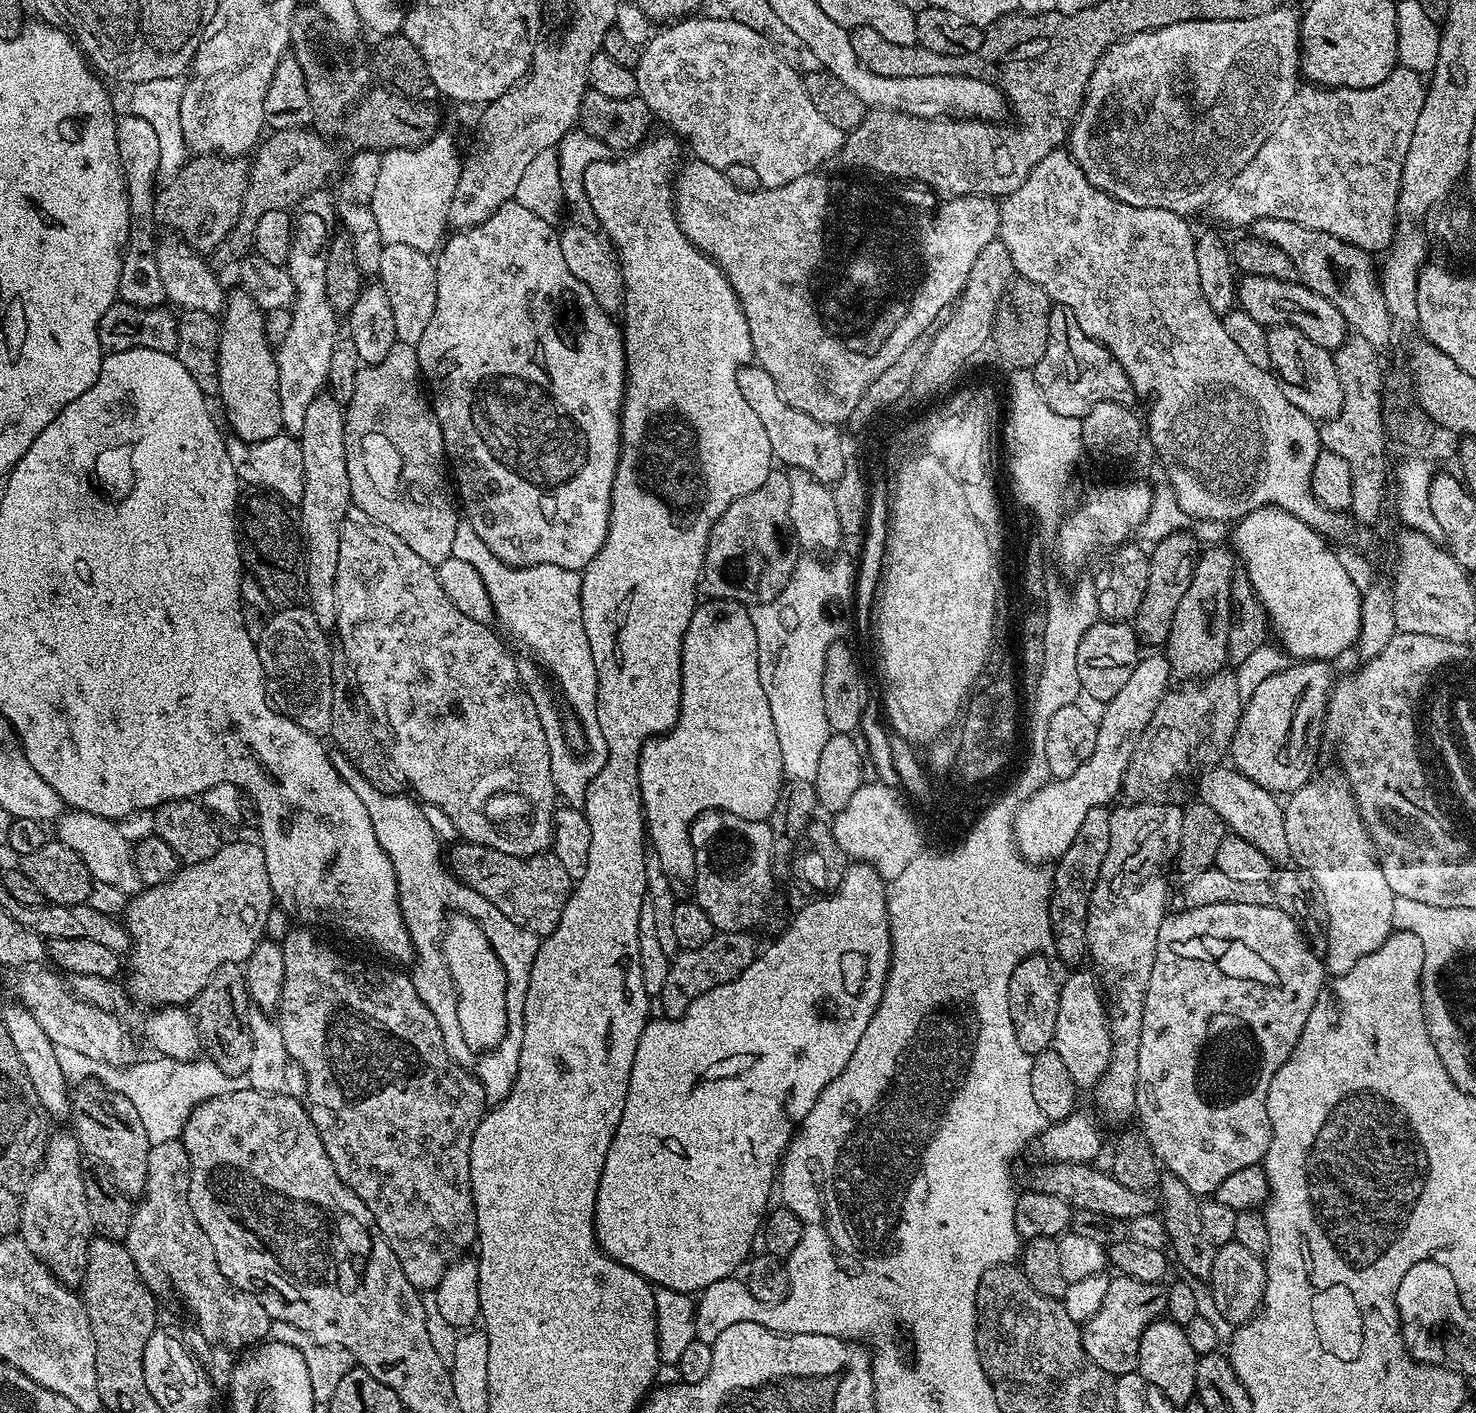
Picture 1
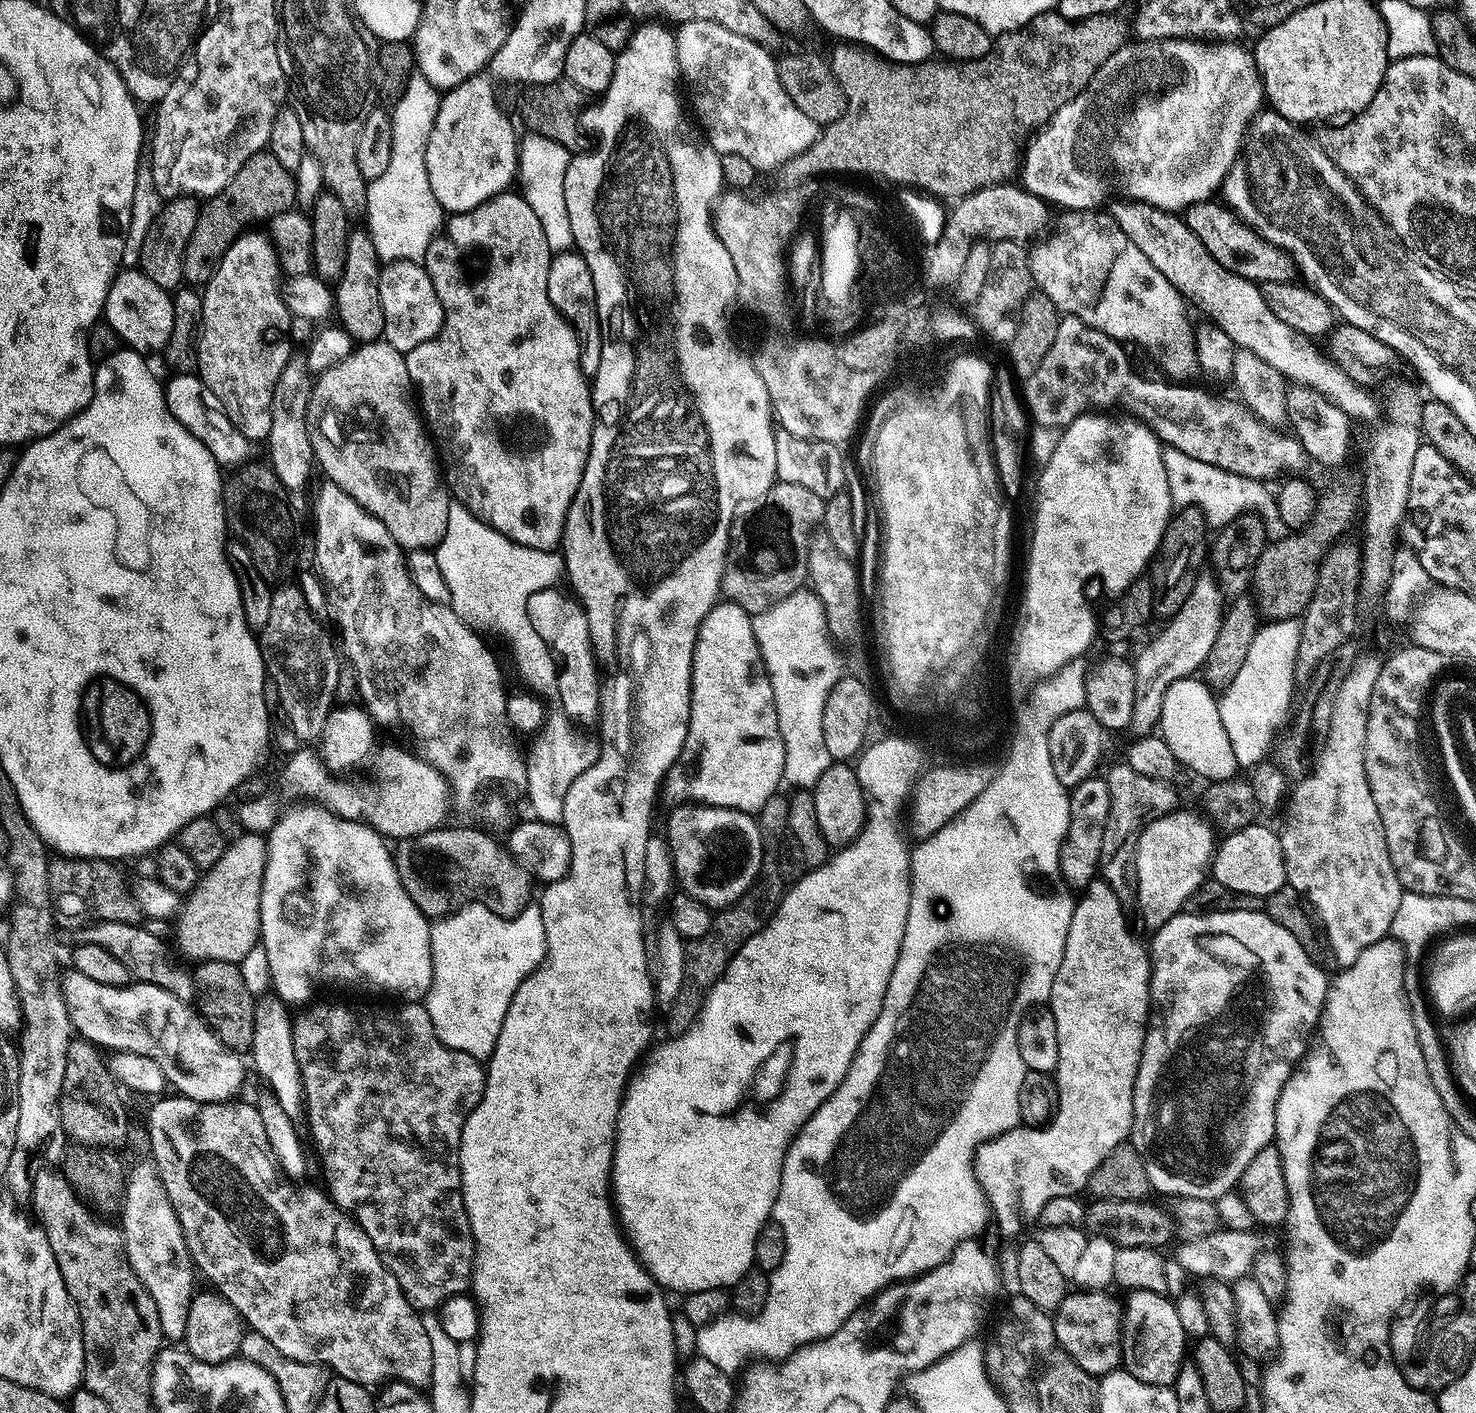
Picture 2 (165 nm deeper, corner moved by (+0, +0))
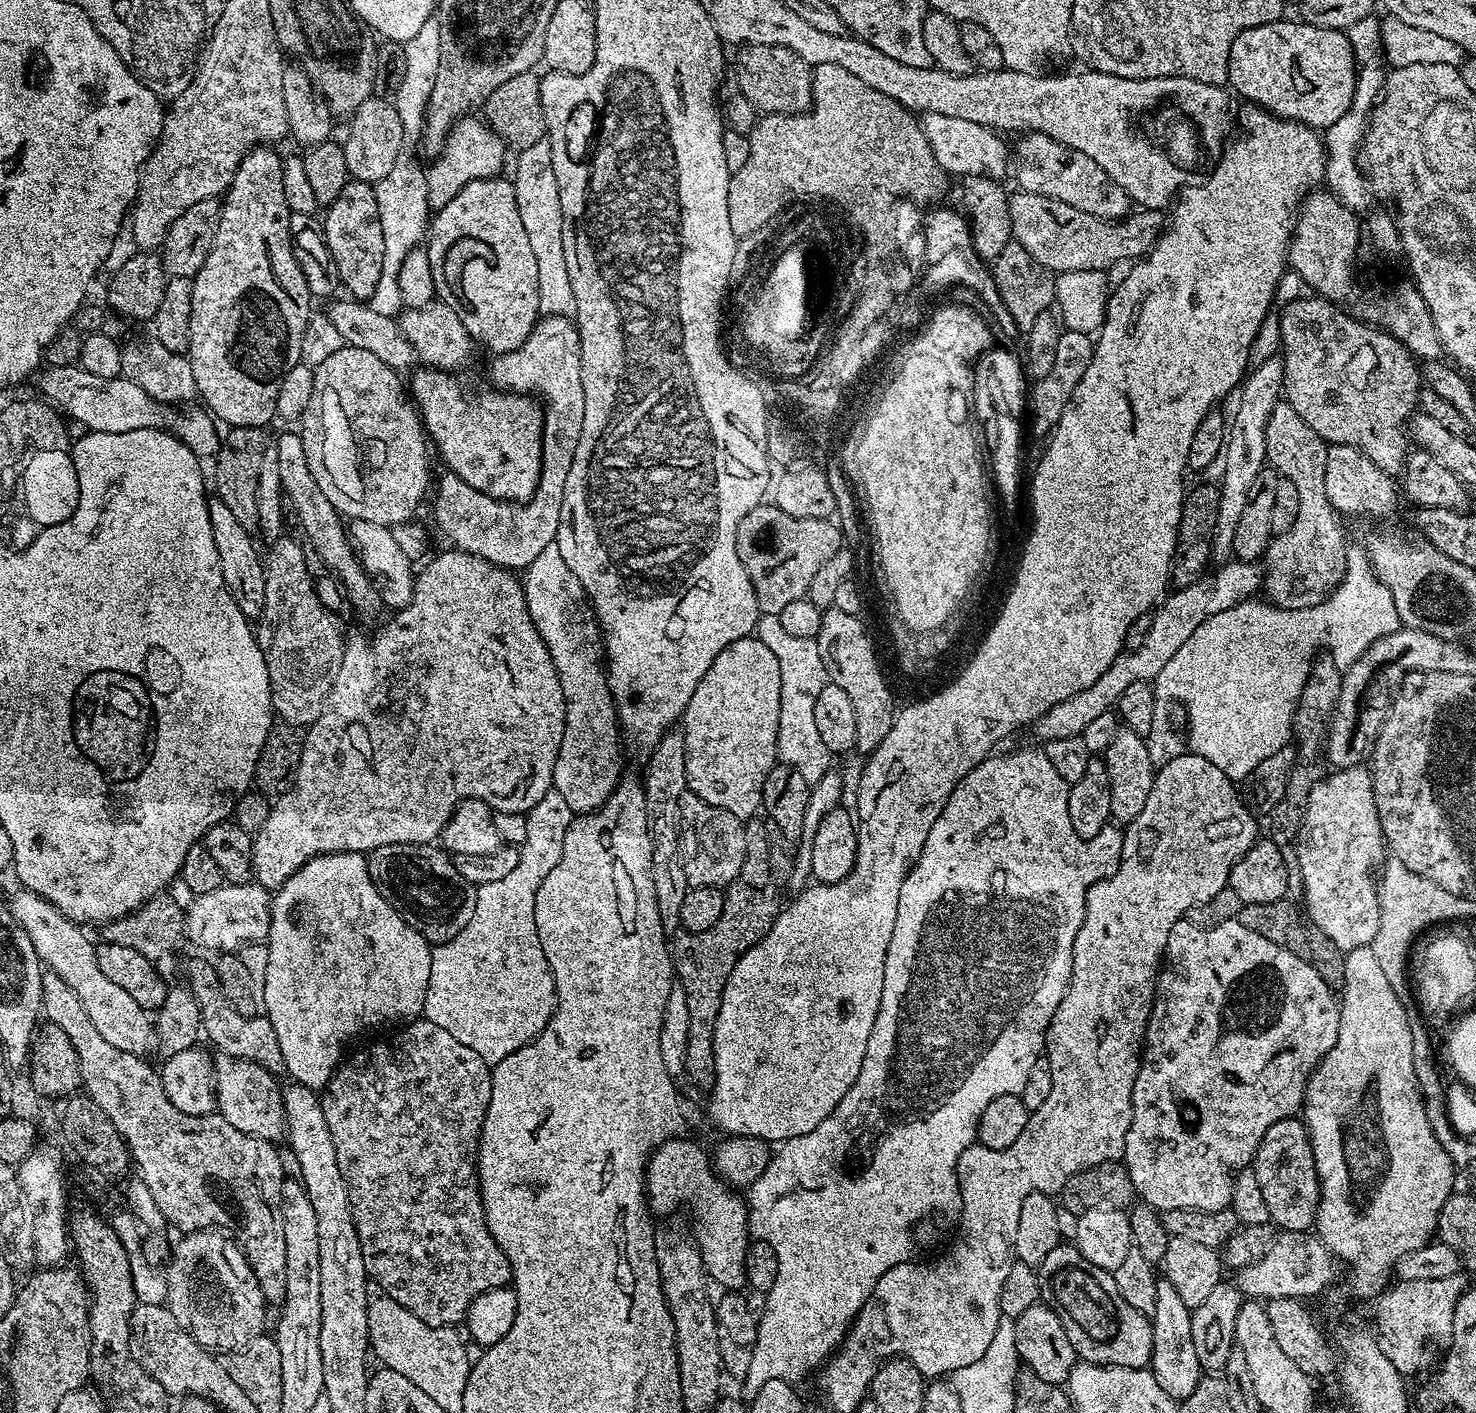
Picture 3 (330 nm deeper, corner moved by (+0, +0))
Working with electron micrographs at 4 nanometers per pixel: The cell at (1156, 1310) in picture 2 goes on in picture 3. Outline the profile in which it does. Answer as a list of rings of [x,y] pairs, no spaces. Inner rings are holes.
[[[1061,1243],[1046,1256],[1038,1266],[1040,1277],[1040,1295],[1043,1303],[1052,1308],[1061,1320],[1064,1335],[1076,1351],[1077,1357],[1085,1364],[1110,1364],[1114,1368],[1148,1368],[1152,1363],[1152,1321],[1142,1315],[1126,1298],[1116,1294],[1116,1277],[1111,1272],[1102,1270],[1086,1258],[1071,1243]]]

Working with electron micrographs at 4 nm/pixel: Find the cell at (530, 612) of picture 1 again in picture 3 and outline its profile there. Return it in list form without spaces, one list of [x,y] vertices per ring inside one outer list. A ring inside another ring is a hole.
[[[553,790],[526,815],[526,840],[518,848],[518,866],[499,883],[484,888],[475,920],[467,931],[455,943],[441,948],[435,959],[430,958],[430,982],[424,999],[424,1006],[432,1006],[436,1018],[438,1012],[440,1016],[454,1012],[455,1034],[462,1034],[474,1046],[474,1054],[484,1054],[490,1066],[529,1044],[548,1025],[556,1009],[555,995],[544,996],[548,963],[534,926],[534,898],[542,878],[562,858],[562,842],[574,814],[566,806],[566,798]]]

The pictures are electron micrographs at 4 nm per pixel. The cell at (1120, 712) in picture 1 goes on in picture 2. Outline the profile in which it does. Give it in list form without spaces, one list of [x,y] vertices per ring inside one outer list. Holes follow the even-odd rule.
[[[1201,571],[1194,582],[1194,590],[1186,597],[1182,610],[1167,621],[1168,624],[1134,659],[1136,670],[1136,702],[1131,727],[1140,734],[1148,734],[1159,725],[1162,700],[1174,682],[1187,676],[1195,677],[1207,665],[1208,655],[1222,626],[1226,593],[1219,579],[1211,571]]]

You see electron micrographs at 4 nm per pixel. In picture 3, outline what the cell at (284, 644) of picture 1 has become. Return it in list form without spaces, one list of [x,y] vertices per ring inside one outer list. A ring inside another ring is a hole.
[[[288,534],[271,541],[269,548],[272,549],[263,557],[266,602],[255,634],[270,678],[273,713],[285,724],[307,726],[318,718],[326,694],[330,694],[330,686],[338,678],[346,636],[340,633],[335,614],[316,593],[316,584],[308,569],[309,553],[301,544],[291,540]]]

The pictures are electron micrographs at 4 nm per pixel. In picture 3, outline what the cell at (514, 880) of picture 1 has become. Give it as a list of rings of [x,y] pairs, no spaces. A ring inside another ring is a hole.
[[[387,844],[367,853],[366,859],[370,878],[378,885],[380,893],[398,902],[406,913],[408,924],[414,926],[414,930],[418,930],[429,944],[434,940],[448,939],[448,928],[460,928],[464,924],[464,908],[456,908],[456,904],[448,904],[448,908],[444,908],[444,904],[436,904],[436,908],[432,908],[432,904],[424,904],[424,908],[416,908],[416,904],[412,904],[412,880],[416,880],[412,872],[416,872],[416,868],[424,872],[420,880],[424,880],[424,884],[432,884],[432,888],[428,888],[432,896],[444,896],[444,900],[452,900],[452,896],[456,896],[456,900],[460,900],[460,892],[464,892],[464,877],[458,874],[453,857],[444,848],[428,844],[416,852],[416,848],[392,848]]]

